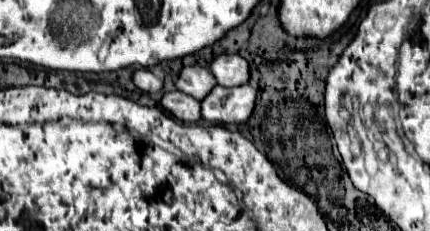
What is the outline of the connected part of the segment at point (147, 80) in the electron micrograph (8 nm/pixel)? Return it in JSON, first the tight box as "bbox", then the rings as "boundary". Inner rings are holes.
{"bbox":[134,69,164,93],"boundary":[[[140,69],[134,73],[134,83],[138,89],[146,91],[146,93],[158,93],[164,89],[164,81],[160,77],[156,77],[154,73],[150,73],[148,69]]]}

